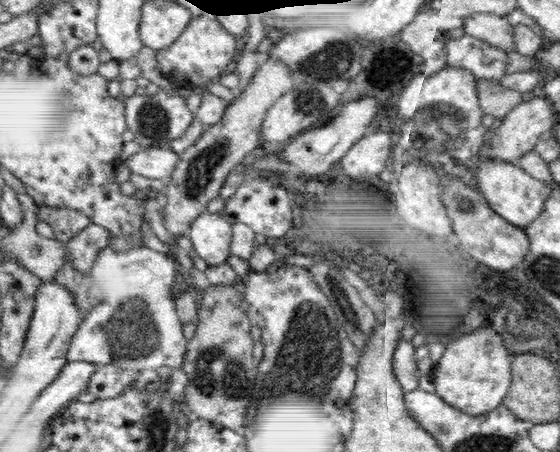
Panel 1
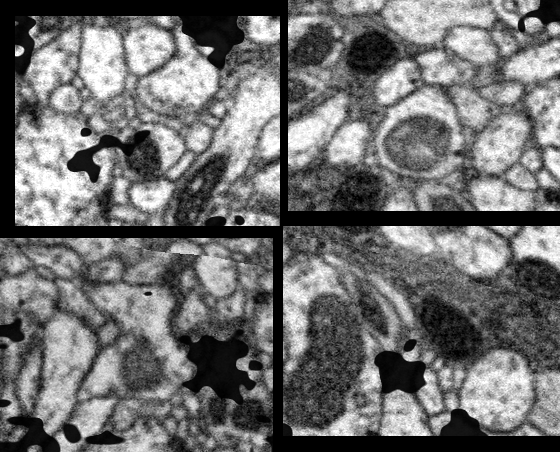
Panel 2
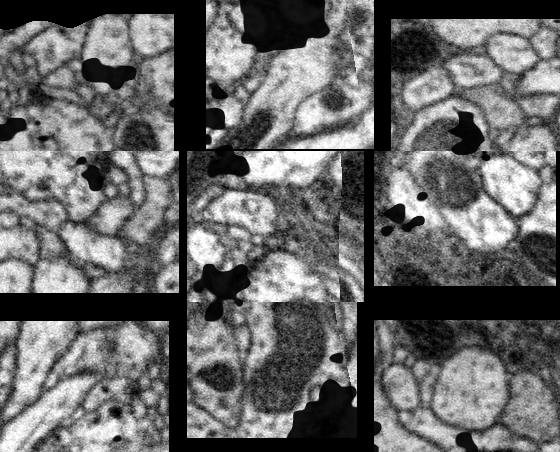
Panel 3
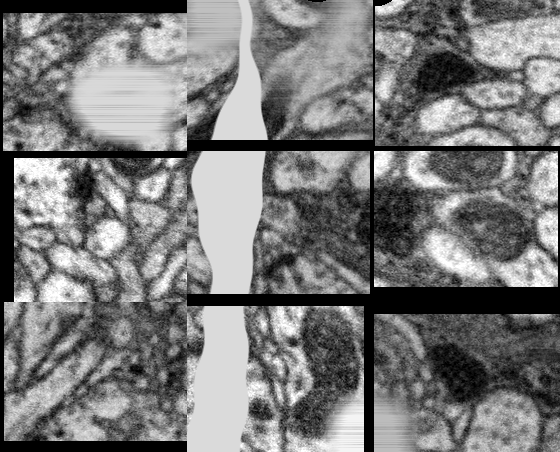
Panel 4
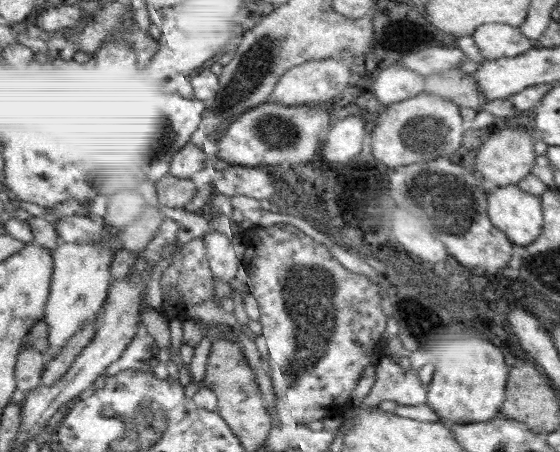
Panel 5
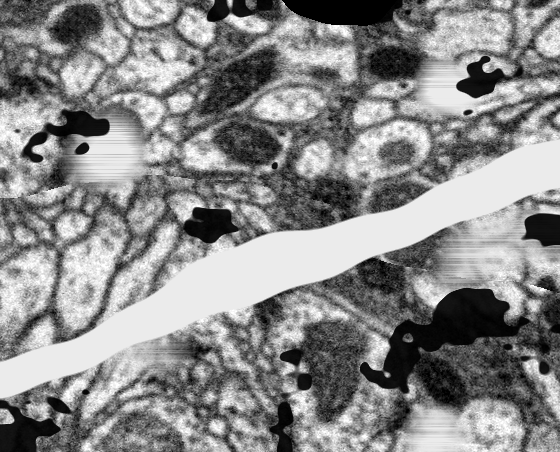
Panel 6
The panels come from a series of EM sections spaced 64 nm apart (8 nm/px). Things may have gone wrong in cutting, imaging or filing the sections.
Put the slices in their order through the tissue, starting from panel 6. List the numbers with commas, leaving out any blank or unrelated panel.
6, 5, 4, 3, 2, 1

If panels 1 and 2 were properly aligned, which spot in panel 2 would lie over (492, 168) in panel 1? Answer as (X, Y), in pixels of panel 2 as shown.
(478, 179)

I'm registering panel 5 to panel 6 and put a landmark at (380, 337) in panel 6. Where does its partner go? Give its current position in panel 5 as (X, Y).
(361, 281)

